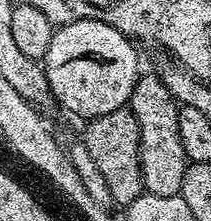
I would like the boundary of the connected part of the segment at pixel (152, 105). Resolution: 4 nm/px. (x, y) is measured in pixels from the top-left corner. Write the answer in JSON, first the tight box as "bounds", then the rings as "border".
{"bounds":[127,75,186,196],"border":[[[138,75],[127,105],[139,122],[139,158],[145,192],[150,196],[179,196],[183,186],[186,159],[183,141],[179,138],[179,114],[177,99],[163,86],[160,75]]]}

